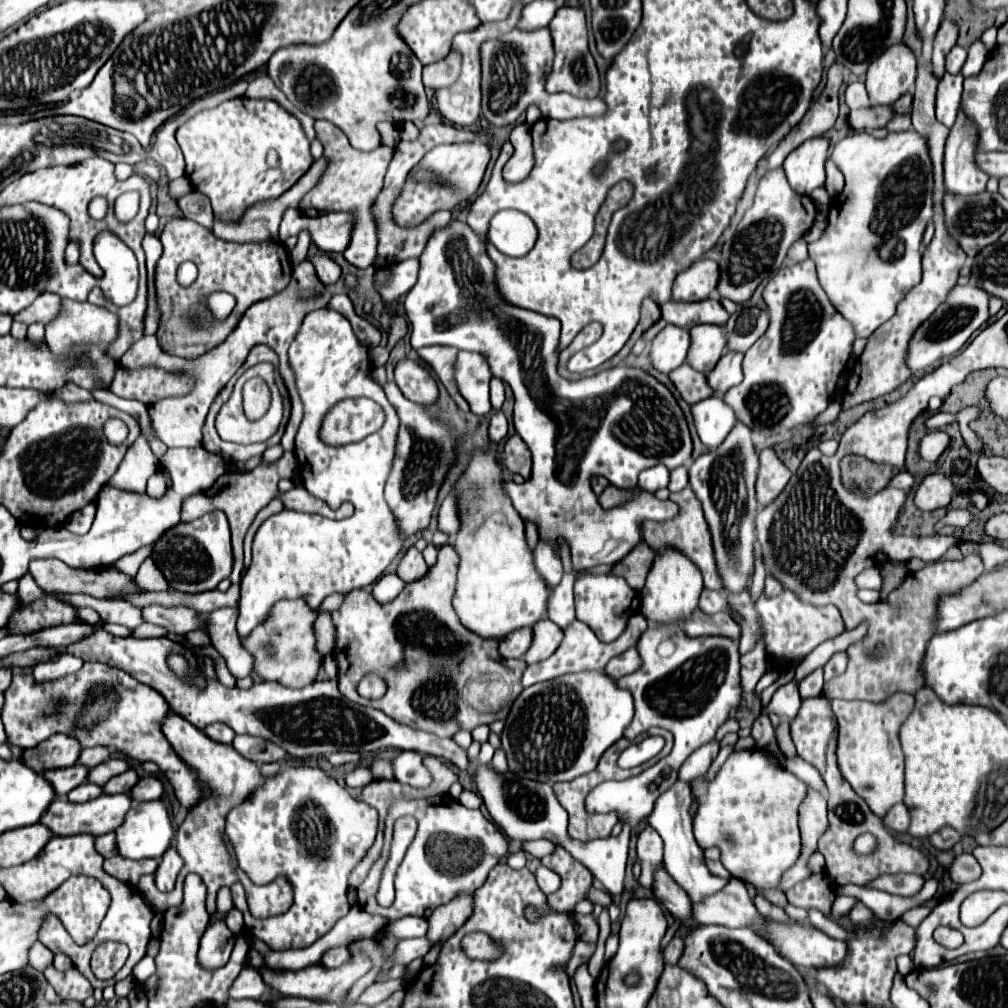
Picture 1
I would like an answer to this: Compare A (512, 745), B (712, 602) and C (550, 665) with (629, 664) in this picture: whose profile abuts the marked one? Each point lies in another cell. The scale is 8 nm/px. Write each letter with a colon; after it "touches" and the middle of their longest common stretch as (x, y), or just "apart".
A: touches (609, 676)
B: apart
C: touches (616, 655)

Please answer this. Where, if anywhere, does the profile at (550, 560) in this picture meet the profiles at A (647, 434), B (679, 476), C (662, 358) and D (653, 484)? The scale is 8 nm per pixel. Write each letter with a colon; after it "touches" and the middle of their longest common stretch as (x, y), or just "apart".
A: touches (550, 546)
B: apart
C: apart
D: apart

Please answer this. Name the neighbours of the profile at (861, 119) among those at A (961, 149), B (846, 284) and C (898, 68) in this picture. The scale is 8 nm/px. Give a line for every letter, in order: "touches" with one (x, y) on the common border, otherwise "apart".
A: apart
B: touches (863, 132)
C: touches (881, 104)

